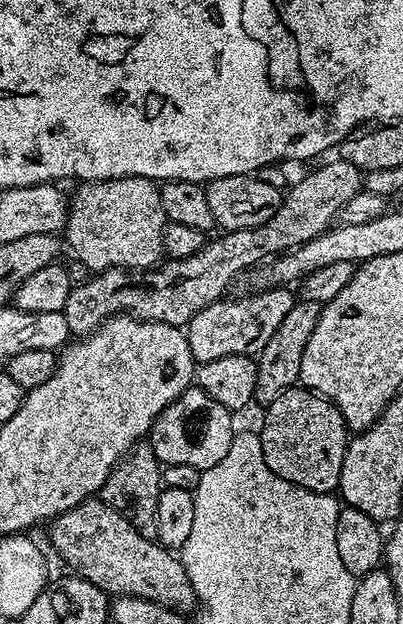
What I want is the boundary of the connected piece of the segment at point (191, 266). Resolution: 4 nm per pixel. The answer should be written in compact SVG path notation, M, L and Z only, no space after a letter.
M334 158L334 163L325 163L322 167L314 169L310 175L305 175L297 184L290 186L284 192L281 204L274 215L255 228L239 229L238 231L226 231L218 234L218 239L210 238L204 247L200 247L191 257L182 259L166 258L156 267L148 268L144 273L134 274L124 269L111 271L98 271L88 276L86 283L81 283L70 290L65 310L63 312L67 321L67 329L70 336L84 337L97 330L107 319L115 315L132 315L134 319L150 319L152 323L162 323L172 327L184 328L199 313L199 309L207 309L207 305L216 303L218 299L226 294L229 282L237 274L248 272L258 265L264 264L265 258L278 257L294 248L301 247L304 243L311 241L317 235L328 230L330 224L363 187L363 172L355 165L344 163L341 158Z

